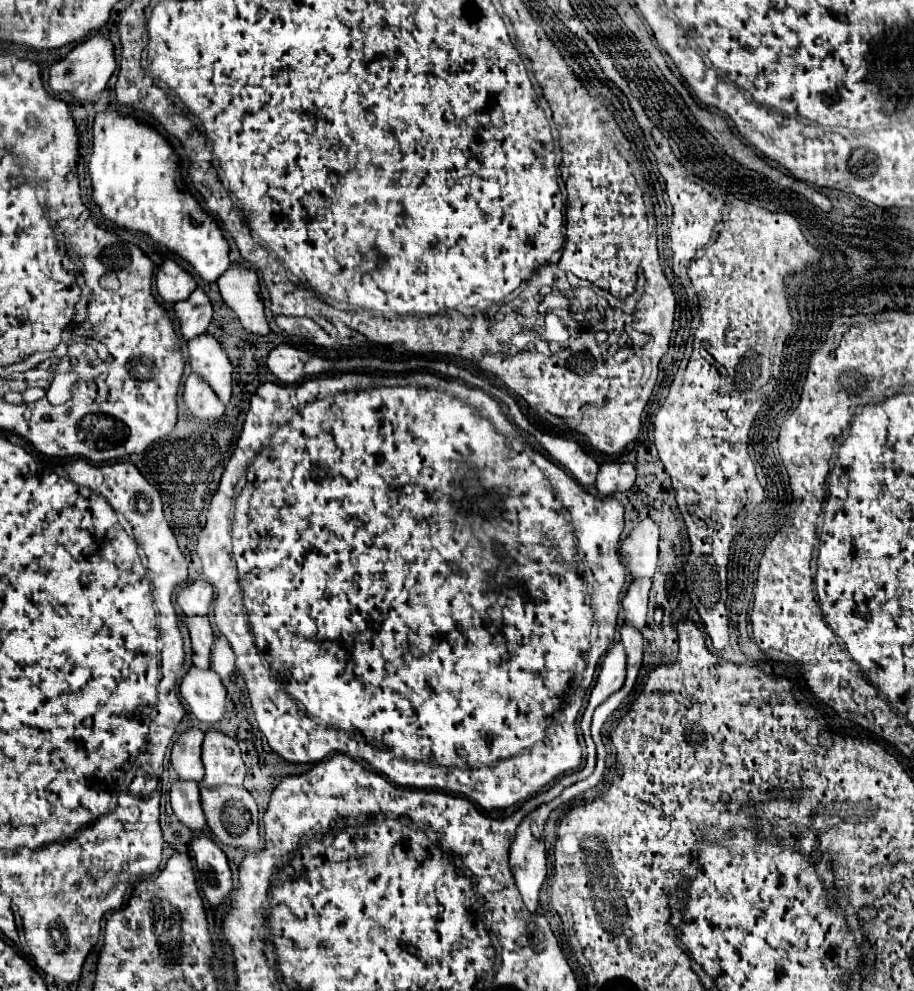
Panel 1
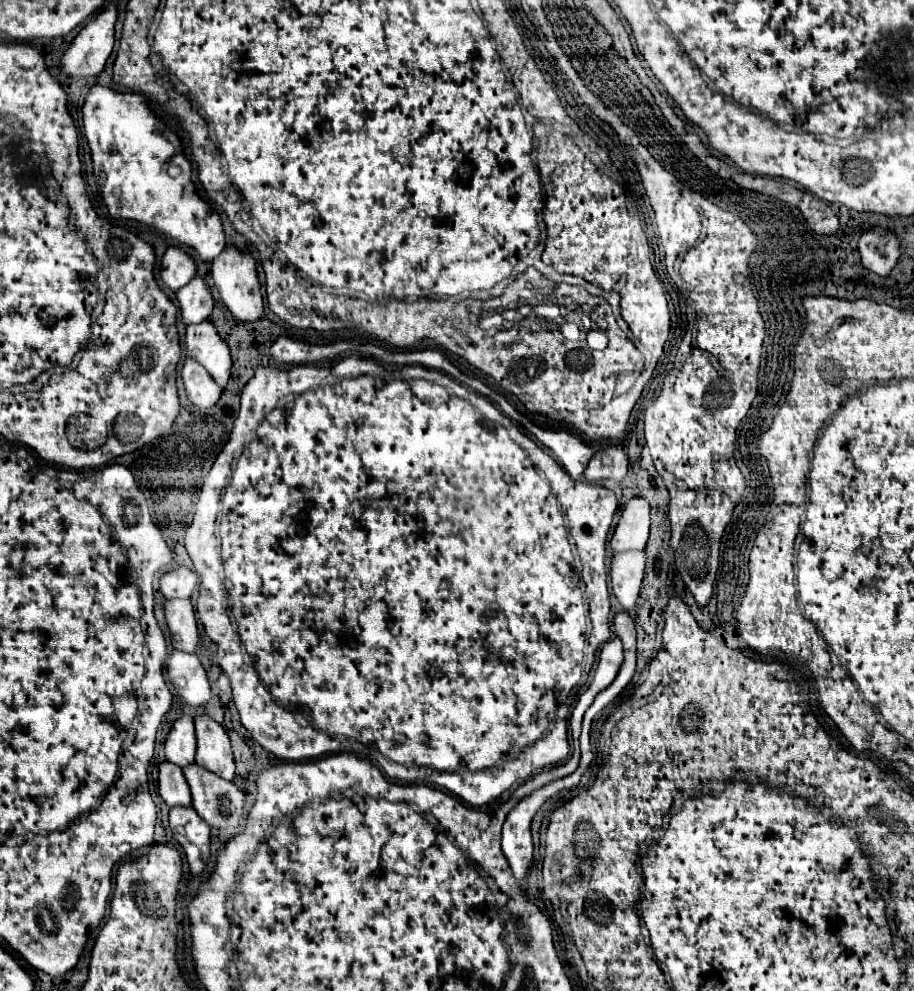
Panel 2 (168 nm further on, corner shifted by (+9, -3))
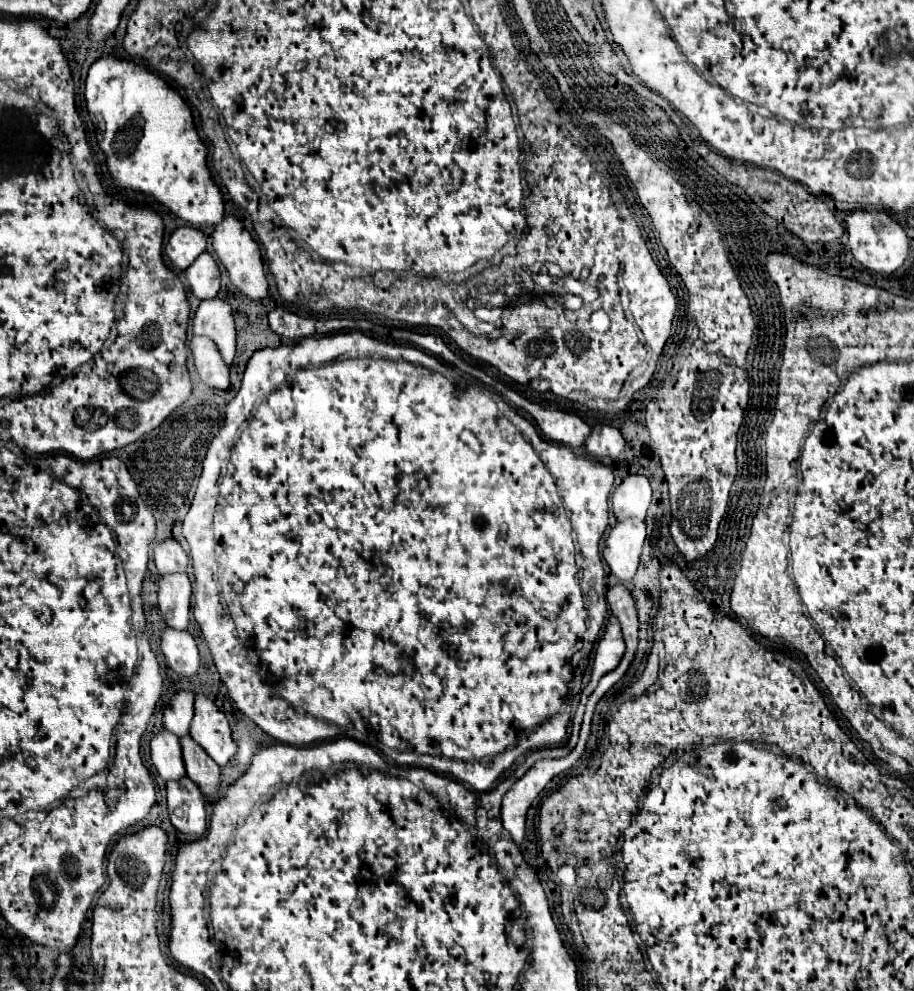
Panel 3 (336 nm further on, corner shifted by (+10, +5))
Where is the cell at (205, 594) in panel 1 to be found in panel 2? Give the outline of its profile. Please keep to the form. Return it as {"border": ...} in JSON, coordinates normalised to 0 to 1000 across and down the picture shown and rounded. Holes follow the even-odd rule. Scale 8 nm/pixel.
{"border":[[[196,571],[176,581],[176,597],[181,603],[209,603],[218,583],[211,575]]]}

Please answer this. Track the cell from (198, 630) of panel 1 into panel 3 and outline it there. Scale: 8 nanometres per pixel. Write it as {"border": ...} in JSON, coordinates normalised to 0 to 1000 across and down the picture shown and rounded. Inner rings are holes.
{"border":[[[184,579],[173,587],[173,614],[186,634],[204,636],[208,628],[208,585],[204,579]]]}

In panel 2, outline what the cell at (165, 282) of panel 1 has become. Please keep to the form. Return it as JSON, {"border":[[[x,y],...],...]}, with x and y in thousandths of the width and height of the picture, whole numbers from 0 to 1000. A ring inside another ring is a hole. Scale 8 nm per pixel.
{"border":[[[185,248],[176,262],[176,283],[187,293],[194,295],[198,289],[211,283],[216,276],[216,266],[209,256],[196,248]]]}

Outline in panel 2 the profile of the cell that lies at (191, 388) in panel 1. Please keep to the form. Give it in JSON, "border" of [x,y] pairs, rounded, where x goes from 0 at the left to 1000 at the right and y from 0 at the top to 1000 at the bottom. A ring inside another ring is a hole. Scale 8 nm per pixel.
{"border":[[[202,361],[200,373],[198,373],[198,381],[207,400],[207,406],[211,410],[216,410],[218,414],[229,414],[242,400],[242,392],[237,390],[237,385],[231,381],[231,377],[216,367],[216,363],[211,361]]]}

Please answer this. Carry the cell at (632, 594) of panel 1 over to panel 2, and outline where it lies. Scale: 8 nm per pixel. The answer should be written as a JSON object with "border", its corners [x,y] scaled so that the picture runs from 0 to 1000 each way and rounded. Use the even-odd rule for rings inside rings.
{"border":[[[704,555],[673,557],[668,563],[668,575],[666,575],[668,593],[675,601],[675,605],[682,609],[684,618],[688,618],[699,603],[704,575],[706,575],[706,557]]]}

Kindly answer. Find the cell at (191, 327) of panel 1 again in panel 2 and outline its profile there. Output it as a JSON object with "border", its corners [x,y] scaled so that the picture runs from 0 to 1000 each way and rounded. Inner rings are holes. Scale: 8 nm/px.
{"border":[[[213,279],[207,287],[196,291],[194,293],[194,303],[196,303],[200,325],[205,329],[229,321],[229,317],[233,313],[231,291],[226,289],[226,285],[220,279]]]}

